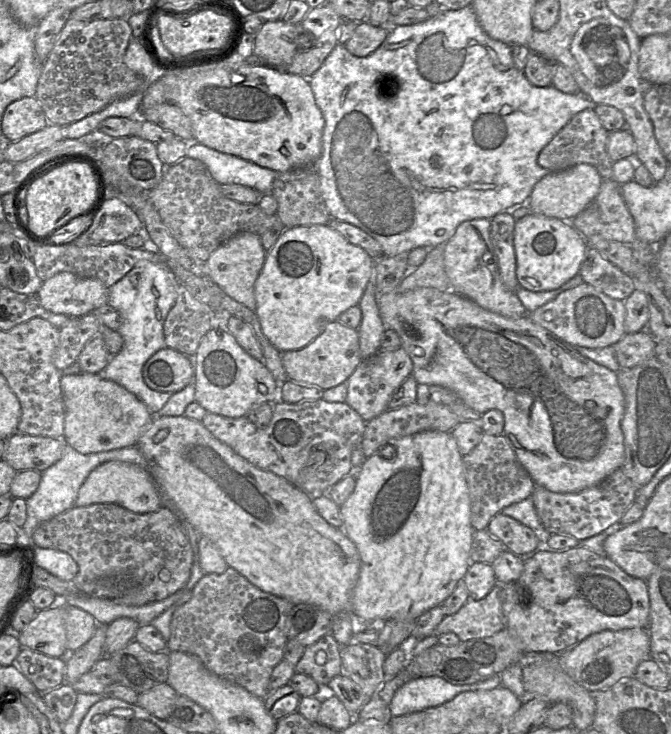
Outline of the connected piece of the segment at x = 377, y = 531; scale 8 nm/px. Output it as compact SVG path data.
M425 431L391 439L388 443L396 448L396 456L393 459L385 459L379 453L376 453L368 457L355 474L356 486L353 493L340 506L340 514L343 519L342 530L355 544L361 559L359 578L351 596L350 613L363 622L372 622L377 619L417 620L428 610L444 603L457 585L463 582L463 578L472 563L470 552L475 530L471 524L470 493L464 473L463 456L452 433Z

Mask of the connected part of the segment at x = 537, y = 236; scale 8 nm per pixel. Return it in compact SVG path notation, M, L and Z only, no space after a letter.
M531 212L515 223L514 249L519 285L532 292L545 292L558 289L579 274L588 245L569 221Z

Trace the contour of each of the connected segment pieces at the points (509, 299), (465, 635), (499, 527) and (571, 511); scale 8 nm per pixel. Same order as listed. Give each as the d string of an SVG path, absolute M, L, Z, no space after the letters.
M474 219L461 223L454 235L445 243L444 264L451 289L480 307L508 318L521 318L528 311L517 294L503 283L497 255L490 234L490 219Z
M497 584L493 590L481 600L469 598L462 608L453 615L445 616L434 631L434 635L453 632L460 641L493 636L506 628L501 590L503 585Z
M502 513L497 514L490 521L487 531L500 540L506 550L520 557L530 556L539 545L539 537L536 532Z
M622 468L595 486L574 493L555 493L536 486L532 498L538 517L549 535L569 535L585 541L607 529L618 529L620 520L634 503L638 488Z

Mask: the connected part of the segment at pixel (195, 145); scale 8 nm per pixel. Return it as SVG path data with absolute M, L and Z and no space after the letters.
M198 142L188 143L186 157L201 161L219 184L238 184L262 194L270 193L277 172Z

